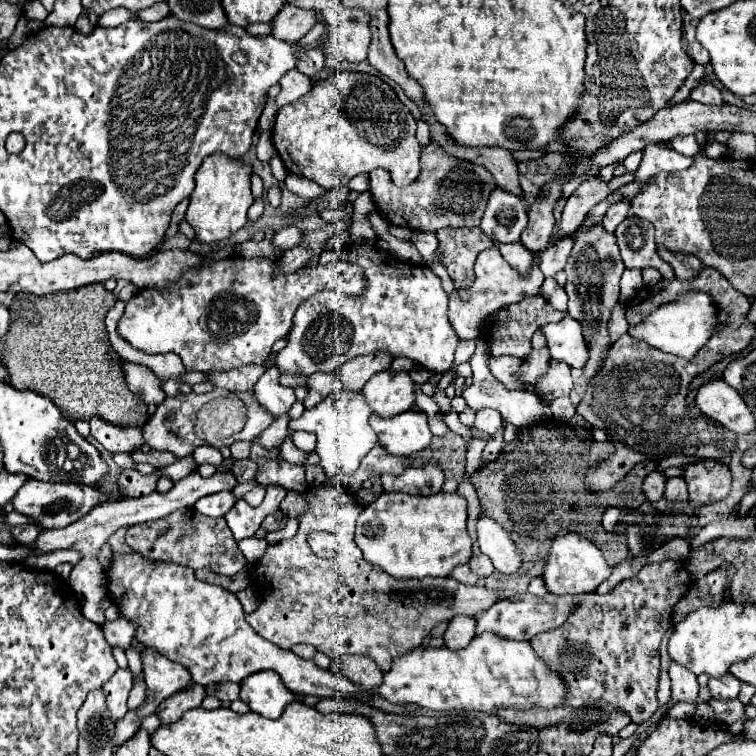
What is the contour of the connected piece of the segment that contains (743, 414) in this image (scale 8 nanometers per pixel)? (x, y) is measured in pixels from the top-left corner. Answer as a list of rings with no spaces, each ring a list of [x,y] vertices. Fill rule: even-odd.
[[[712,380],[698,388],[694,404],[730,432],[748,434],[754,430],[754,416],[742,396],[724,380]]]

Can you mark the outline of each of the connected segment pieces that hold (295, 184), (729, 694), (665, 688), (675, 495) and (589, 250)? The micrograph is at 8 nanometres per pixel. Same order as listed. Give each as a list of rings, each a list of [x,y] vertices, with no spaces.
[[[288,174],[286,180],[284,180],[284,186],[294,192],[296,196],[308,200],[308,198],[314,198],[314,196],[320,196],[322,192],[326,192],[322,186],[318,186],[316,182],[308,180],[308,178],[302,178],[302,176],[296,176],[296,174]]]
[[[722,676],[722,680],[710,680],[708,684],[710,692],[712,692],[712,698],[716,700],[734,700],[738,698],[738,692],[740,692],[740,682],[734,678],[734,676]]]
[[[662,674],[662,676],[660,676],[658,702],[660,702],[660,706],[664,706],[664,704],[670,702],[670,678],[668,678],[668,674]]]
[[[668,478],[666,490],[664,490],[664,500],[668,500],[668,502],[686,500],[686,482],[682,482],[680,478]]]
[[[602,224],[594,226],[578,226],[574,234],[570,234],[574,240],[572,254],[566,264],[566,292],[570,296],[568,302],[568,314],[576,318],[582,324],[582,334],[588,344],[588,362],[584,366],[584,376],[586,380],[592,380],[600,372],[600,358],[604,352],[610,348],[610,332],[608,332],[608,322],[612,316],[614,306],[620,300],[620,276],[626,270],[622,264],[620,248],[616,244],[616,236],[608,230],[604,230]]]

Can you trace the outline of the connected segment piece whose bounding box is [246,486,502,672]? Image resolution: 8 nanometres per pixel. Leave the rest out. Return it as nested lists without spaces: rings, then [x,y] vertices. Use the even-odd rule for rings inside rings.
[[[312,486],[306,490],[310,500],[308,512],[300,516],[298,534],[292,540],[282,540],[266,548],[264,556],[256,564],[256,592],[260,596],[260,608],[246,616],[248,624],[262,634],[262,638],[274,642],[276,646],[290,650],[294,644],[312,644],[318,652],[324,652],[330,660],[344,654],[366,654],[370,656],[382,672],[392,668],[392,662],[406,652],[420,646],[422,638],[440,622],[450,622],[454,616],[478,616],[502,598],[502,590],[490,590],[484,584],[466,586],[454,578],[422,578],[422,580],[398,580],[374,564],[366,564],[360,548],[354,542],[354,524],[362,508],[356,504],[354,494],[340,486]],[[314,530],[334,532],[338,538],[338,554],[334,560],[318,558],[306,542],[306,536]]]

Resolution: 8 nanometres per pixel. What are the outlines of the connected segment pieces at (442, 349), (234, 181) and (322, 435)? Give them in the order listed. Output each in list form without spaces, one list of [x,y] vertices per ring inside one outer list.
[[[356,244],[342,252],[322,252],[320,262],[330,260],[346,260],[352,264],[358,264],[364,270],[366,280],[366,292],[362,296],[346,296],[338,294],[334,290],[322,290],[310,296],[310,300],[304,300],[292,320],[292,330],[288,334],[288,346],[276,356],[276,368],[282,374],[314,374],[314,372],[336,372],[342,364],[356,356],[366,354],[390,354],[390,356],[406,356],[416,366],[432,370],[432,372],[446,372],[452,366],[454,350],[458,346],[458,338],[454,336],[454,330],[450,328],[450,322],[446,320],[446,304],[448,296],[442,288],[442,280],[426,266],[410,266],[404,260],[398,260],[394,254],[388,254],[388,260],[380,256],[380,252],[370,244]]]
[[[208,156],[202,162],[196,172],[196,188],[190,194],[190,206],[186,210],[186,220],[196,234],[196,242],[216,244],[246,226],[248,208],[254,202],[250,192],[250,174],[252,166],[242,160],[230,160],[228,156]]]
[[[338,392],[338,396],[330,394],[314,408],[306,410],[298,420],[290,420],[290,430],[308,430],[318,436],[316,452],[322,458],[322,466],[328,477],[336,474],[350,474],[358,470],[358,462],[362,456],[366,456],[376,446],[376,436],[368,424],[370,408],[362,394],[358,396],[346,396],[346,392]]]

